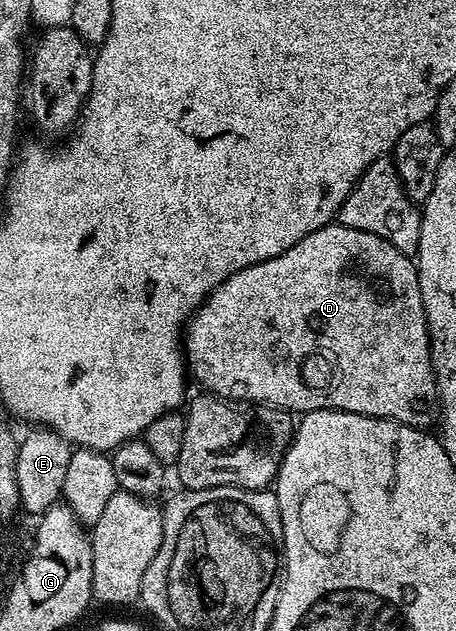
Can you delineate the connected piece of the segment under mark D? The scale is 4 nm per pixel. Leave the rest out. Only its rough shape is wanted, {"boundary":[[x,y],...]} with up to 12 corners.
{"boundary":[[330,224],[223,280],[192,381],[439,418],[417,263]]}

